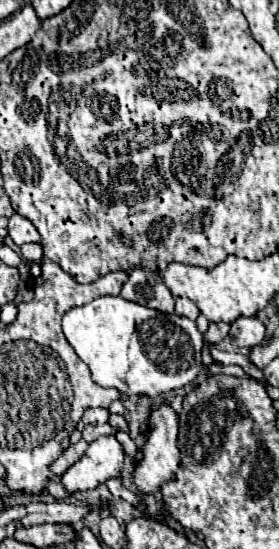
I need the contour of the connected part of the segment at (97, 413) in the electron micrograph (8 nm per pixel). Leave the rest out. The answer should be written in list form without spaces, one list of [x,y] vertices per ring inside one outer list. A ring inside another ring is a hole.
[[[93,407],[93,409],[87,409],[83,413],[83,423],[85,425],[91,425],[91,423],[107,423],[109,419],[109,411],[107,409],[101,409],[101,407]]]

